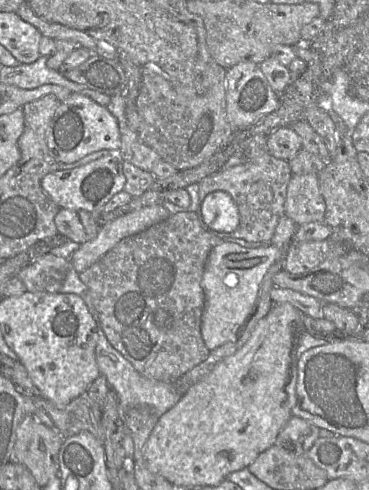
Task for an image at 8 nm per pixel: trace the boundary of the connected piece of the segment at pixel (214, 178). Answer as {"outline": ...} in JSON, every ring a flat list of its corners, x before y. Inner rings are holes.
{"outline":[[267,153,253,160,244,161,232,168,221,169,220,171,205,177,198,183,199,207,196,211,202,227,221,239,233,237,248,242,270,244,278,221,284,215,287,187,291,176,292,172,289,161,277,159,270,153],[214,191,224,191,228,193,238,207,239,224,238,227,230,233,218,232,209,228,201,218,201,201]]}

